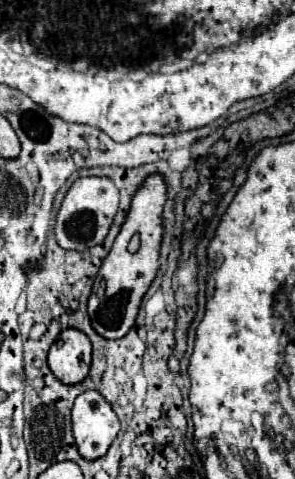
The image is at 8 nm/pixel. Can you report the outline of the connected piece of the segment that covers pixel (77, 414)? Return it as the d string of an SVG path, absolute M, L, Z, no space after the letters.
M84 391L72 407L72 433L80 455L86 461L108 453L120 431L120 423L108 401L98 391Z

